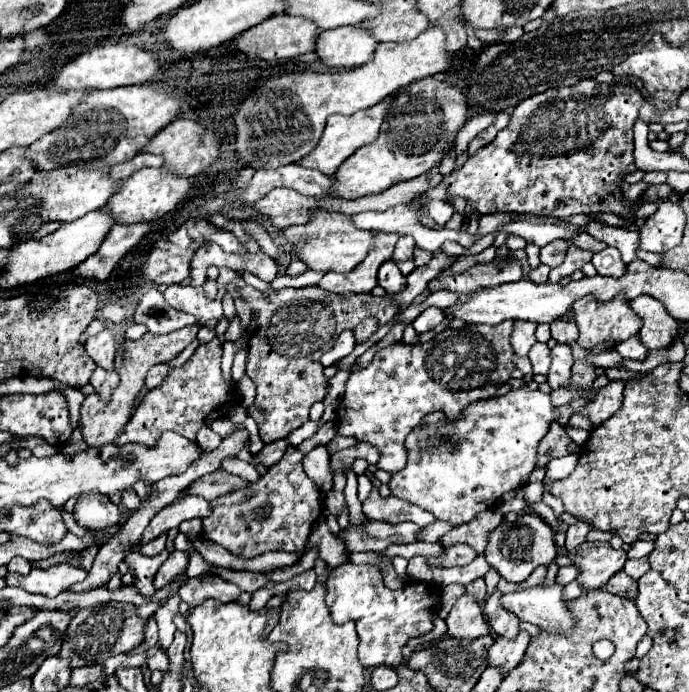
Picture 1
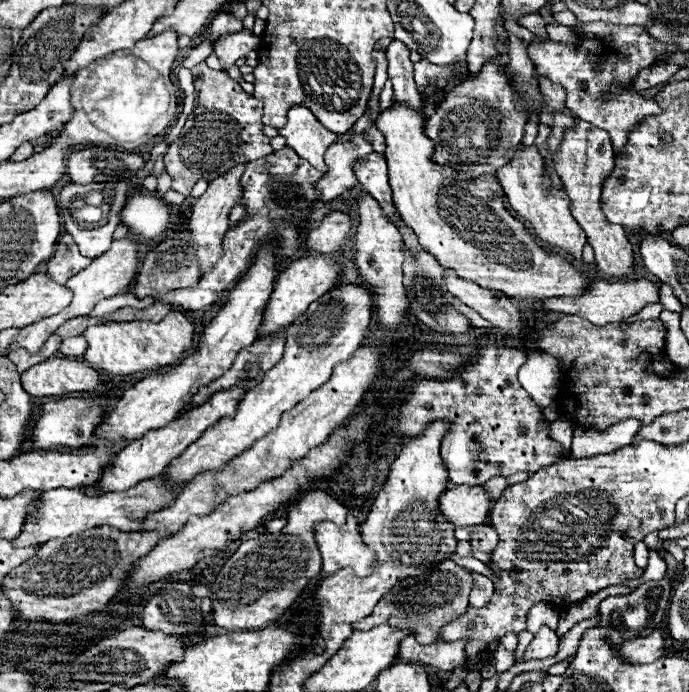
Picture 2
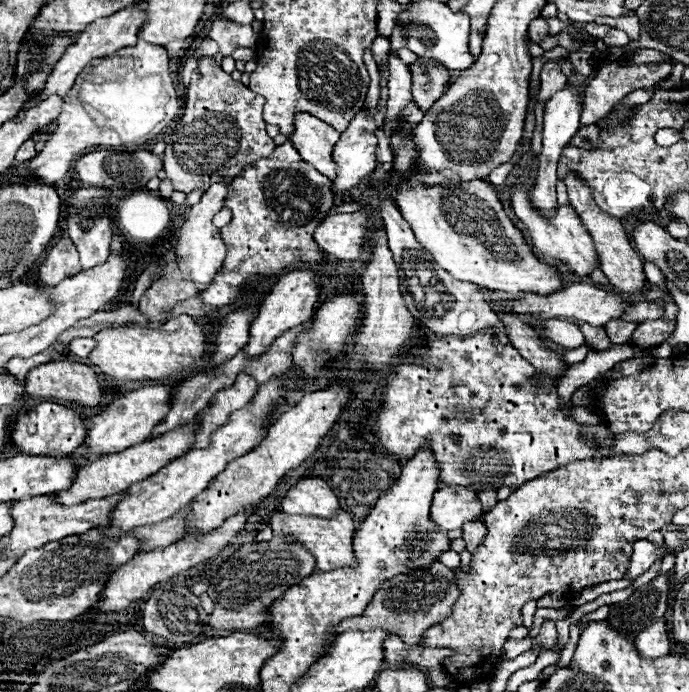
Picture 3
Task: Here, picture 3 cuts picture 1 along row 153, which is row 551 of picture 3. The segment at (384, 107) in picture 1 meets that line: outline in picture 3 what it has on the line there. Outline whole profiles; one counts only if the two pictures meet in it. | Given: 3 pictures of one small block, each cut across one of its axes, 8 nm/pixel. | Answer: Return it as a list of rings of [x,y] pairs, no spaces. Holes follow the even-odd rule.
[[[340,510],[340,514],[336,514],[336,518],[304,518],[304,516],[288,516],[284,512],[278,512],[272,516],[270,520],[272,532],[274,536],[294,536],[298,538],[316,558],[316,568],[320,572],[330,572],[336,568],[358,568],[358,560],[354,556],[352,550],[352,538],[354,538],[354,522],[352,522],[352,514],[348,514],[346,510]]]

